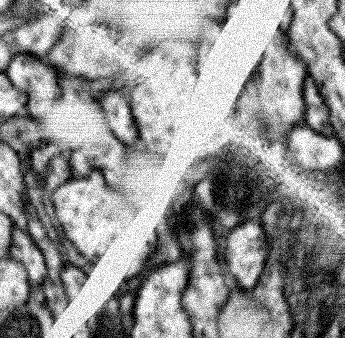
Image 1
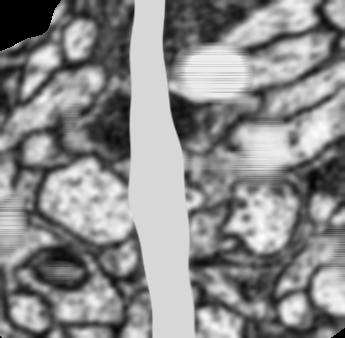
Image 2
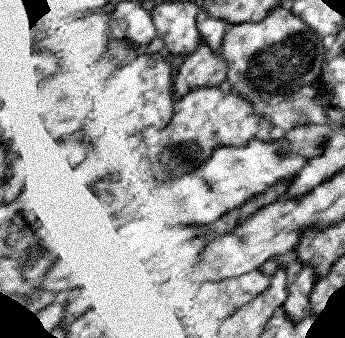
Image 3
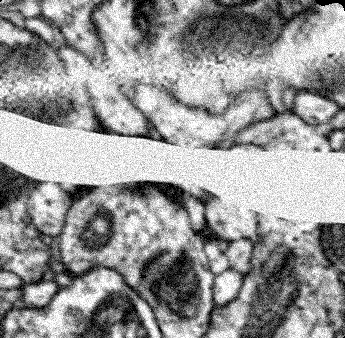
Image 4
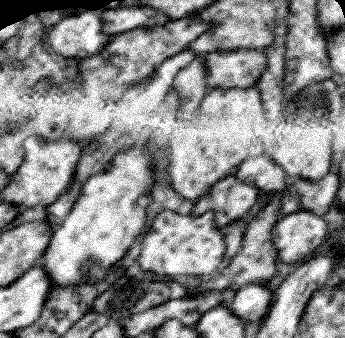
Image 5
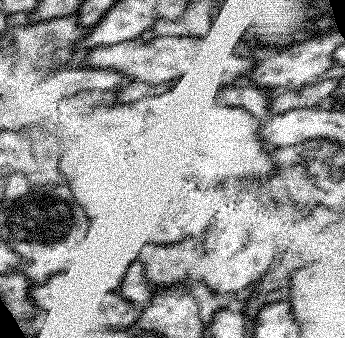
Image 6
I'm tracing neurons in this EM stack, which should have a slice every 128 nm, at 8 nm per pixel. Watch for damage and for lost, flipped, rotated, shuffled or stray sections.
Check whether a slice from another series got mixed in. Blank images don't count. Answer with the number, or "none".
4

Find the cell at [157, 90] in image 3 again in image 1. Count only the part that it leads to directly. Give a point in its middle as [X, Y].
[98, 220]

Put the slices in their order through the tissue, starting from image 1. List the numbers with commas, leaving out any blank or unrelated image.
1, 2, 5, 6, 3

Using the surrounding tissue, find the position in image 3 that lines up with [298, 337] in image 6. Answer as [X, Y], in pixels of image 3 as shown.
[48, 62]

